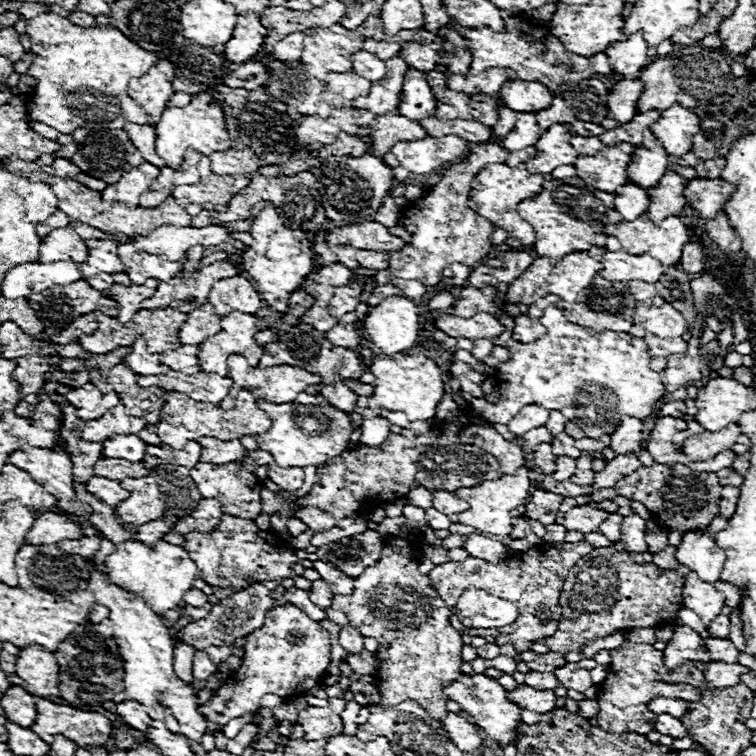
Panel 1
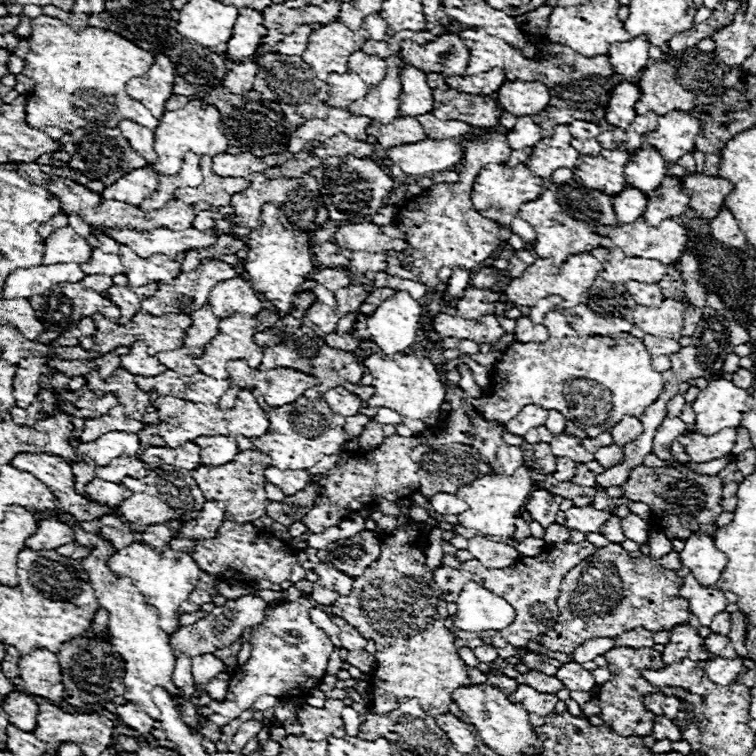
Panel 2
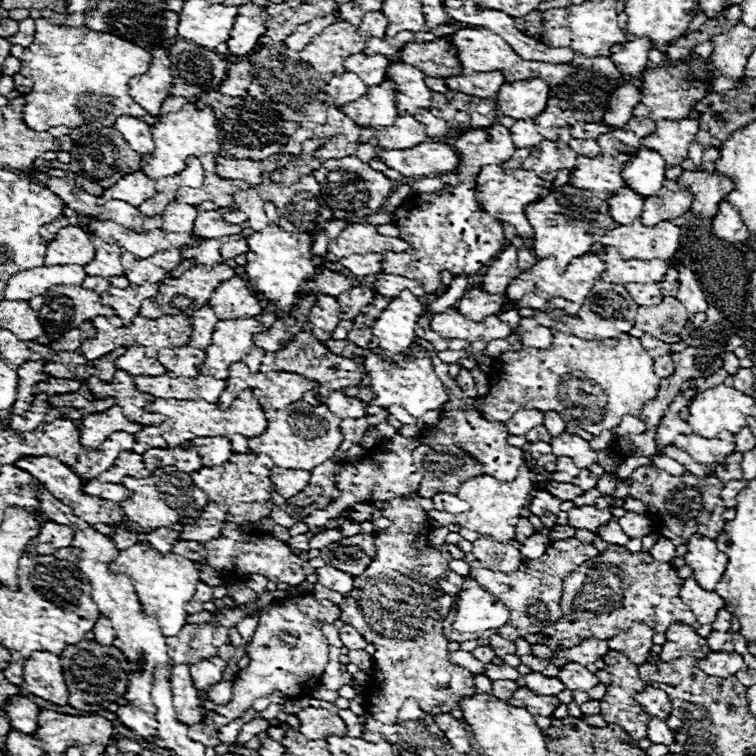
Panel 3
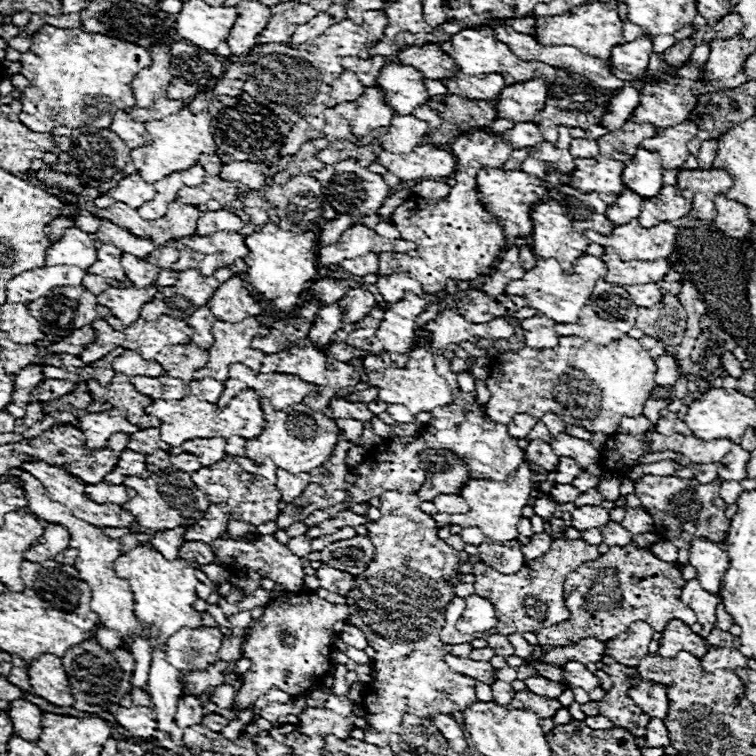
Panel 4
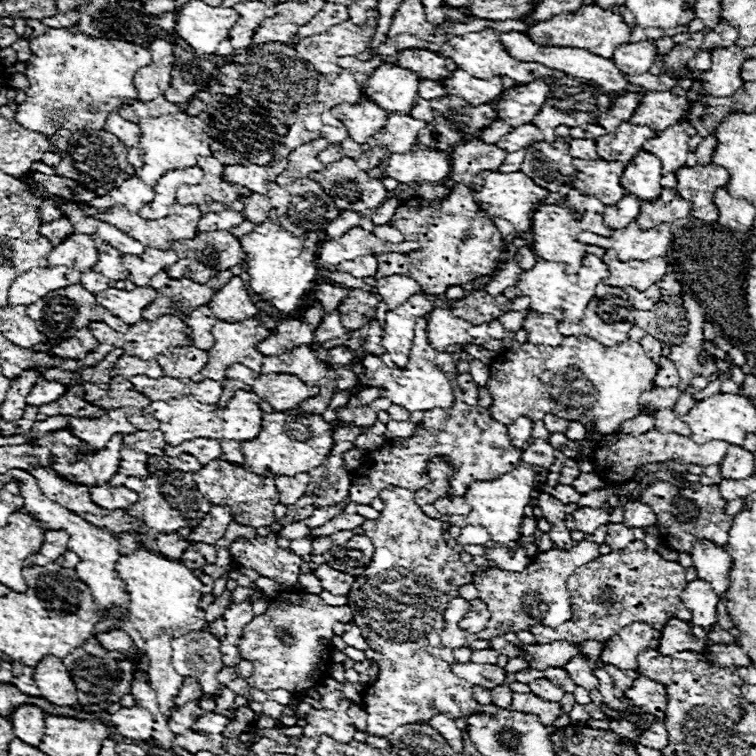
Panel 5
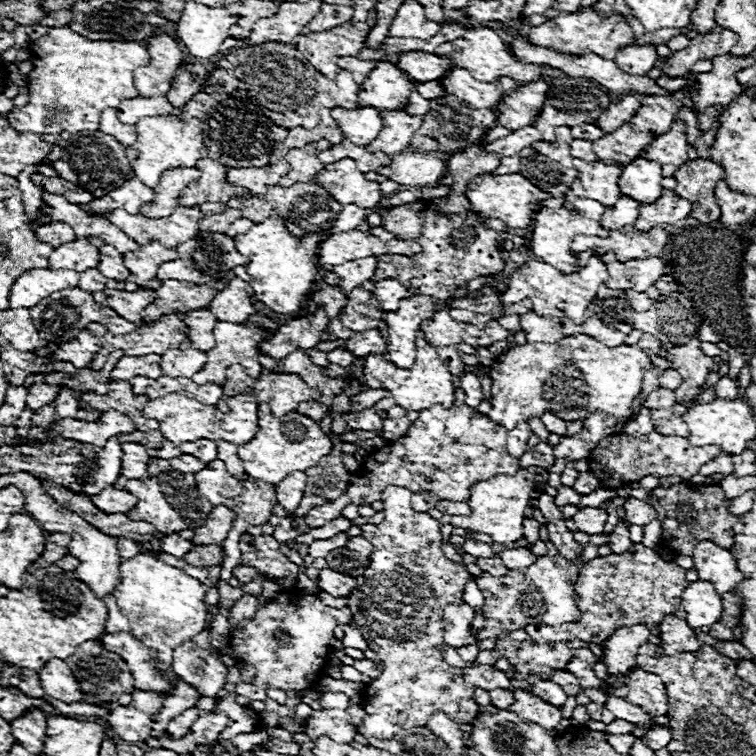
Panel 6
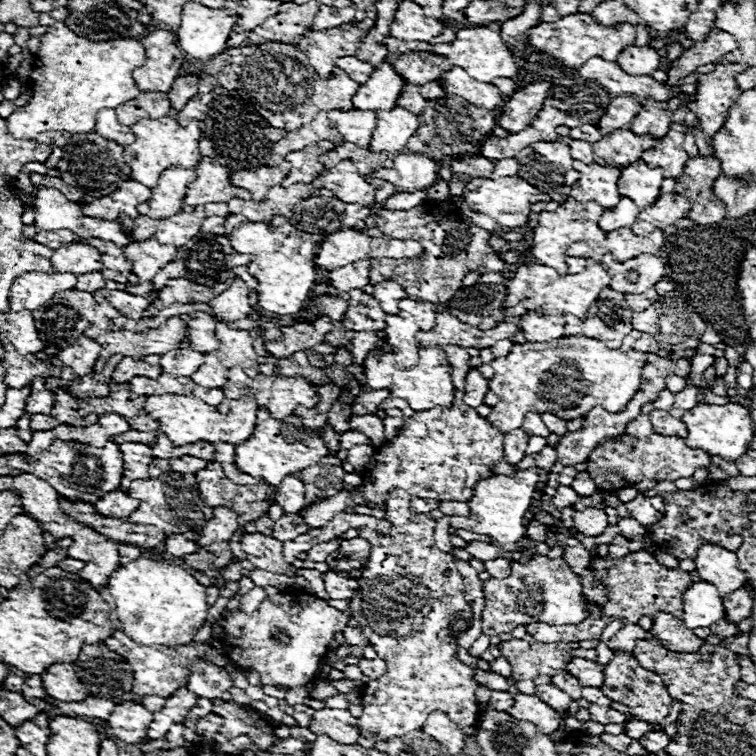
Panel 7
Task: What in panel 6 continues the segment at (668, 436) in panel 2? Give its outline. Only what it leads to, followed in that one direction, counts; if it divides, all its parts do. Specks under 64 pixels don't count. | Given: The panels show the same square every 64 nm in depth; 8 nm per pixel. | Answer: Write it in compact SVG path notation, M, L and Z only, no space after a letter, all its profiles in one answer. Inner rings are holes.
M652 410L652 424L654 424L654 430L660 432L660 434L674 434L674 436L688 436L688 426L686 422L682 422L680 416L672 414L670 410Z

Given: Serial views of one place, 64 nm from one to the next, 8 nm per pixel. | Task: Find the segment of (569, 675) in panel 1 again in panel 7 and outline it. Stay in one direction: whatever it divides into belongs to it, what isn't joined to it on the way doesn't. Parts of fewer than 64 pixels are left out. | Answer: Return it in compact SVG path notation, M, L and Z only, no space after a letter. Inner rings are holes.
M574 658L568 666L566 672L570 672L582 686L594 686L600 688L604 682L604 670L596 662L584 660L584 658Z

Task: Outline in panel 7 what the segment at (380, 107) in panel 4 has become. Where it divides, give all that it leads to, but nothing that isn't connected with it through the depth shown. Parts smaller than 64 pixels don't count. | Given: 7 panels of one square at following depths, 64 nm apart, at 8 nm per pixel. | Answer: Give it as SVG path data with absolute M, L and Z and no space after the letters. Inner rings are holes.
M330 110L330 122L342 134L344 142L352 142L360 148L370 148L372 132L376 128L376 116L372 110Z

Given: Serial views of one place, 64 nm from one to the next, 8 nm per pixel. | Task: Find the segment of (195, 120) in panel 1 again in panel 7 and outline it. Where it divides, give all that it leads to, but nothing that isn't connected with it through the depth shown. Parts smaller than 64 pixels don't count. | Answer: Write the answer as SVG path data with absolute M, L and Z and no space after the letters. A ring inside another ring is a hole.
M170 116L158 118L158 120L138 120L138 124L132 126L132 132L136 136L134 144L128 144L124 148L126 164L130 164L132 180L144 184L146 188L156 188L160 174L170 166L182 166L182 168L194 168L198 160L202 158L198 150L198 138L200 130L196 126L180 128L178 122Z

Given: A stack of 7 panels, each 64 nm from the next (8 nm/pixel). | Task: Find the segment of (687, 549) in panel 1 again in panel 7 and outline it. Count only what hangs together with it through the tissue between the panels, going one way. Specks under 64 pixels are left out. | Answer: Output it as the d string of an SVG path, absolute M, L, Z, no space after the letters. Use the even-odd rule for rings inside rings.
M702 544L696 552L694 562L700 580L714 584L722 598L730 592L740 590L748 582L746 572L740 570L740 562L736 554L716 544Z

